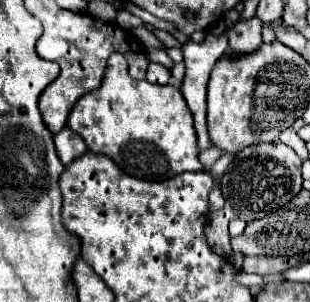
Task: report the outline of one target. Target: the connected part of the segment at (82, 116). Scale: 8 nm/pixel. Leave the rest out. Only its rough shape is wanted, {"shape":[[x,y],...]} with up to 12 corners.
{"shape":[[120,52],[68,128],[136,178],[202,170],[180,90]]}

